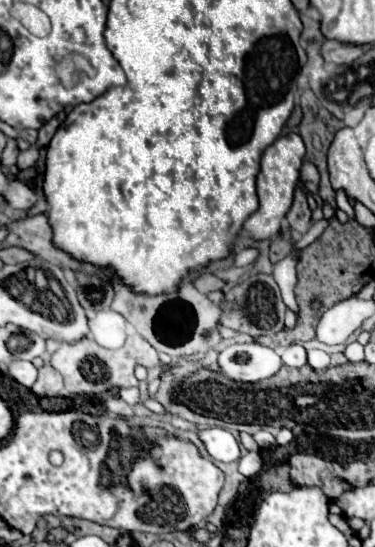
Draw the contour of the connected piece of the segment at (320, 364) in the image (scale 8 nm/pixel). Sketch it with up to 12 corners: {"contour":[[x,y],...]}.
{"contour":[[308,349],[308,363],[316,371],[330,365],[330,355],[322,349]]}

